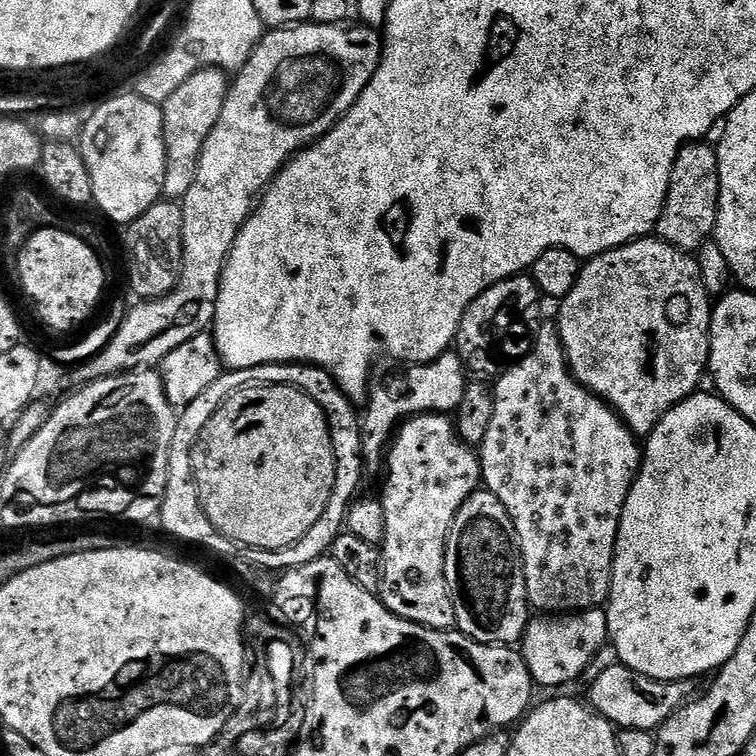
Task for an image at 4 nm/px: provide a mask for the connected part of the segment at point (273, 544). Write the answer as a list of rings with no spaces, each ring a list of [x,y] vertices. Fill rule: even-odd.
[[[262,384],[255,388],[243,388],[233,396],[228,396],[226,402],[222,402],[222,406],[218,406],[214,418],[210,418],[210,422],[206,422],[200,435],[200,441],[196,443],[192,451],[190,463],[192,463],[193,476],[191,479],[198,490],[200,505],[217,531],[226,539],[232,540],[241,549],[257,548],[267,552],[277,552],[283,548],[289,548],[302,538],[306,538],[306,533],[312,529],[314,522],[318,522],[318,518],[322,518],[322,510],[326,510],[326,506],[330,502],[330,494],[334,494],[338,471],[336,443],[332,441],[328,416],[322,410],[322,406],[318,406],[318,402],[314,402],[314,398],[307,396],[300,388],[292,388],[288,384]]]

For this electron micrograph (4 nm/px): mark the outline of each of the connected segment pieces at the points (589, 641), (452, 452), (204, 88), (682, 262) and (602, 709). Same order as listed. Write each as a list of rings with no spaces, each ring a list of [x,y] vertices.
[[[587,608],[579,614],[540,614],[528,621],[528,628],[524,631],[522,641],[522,655],[533,681],[539,687],[541,684],[544,688],[560,688],[571,680],[579,681],[586,666],[590,666],[594,654],[598,654],[598,650],[605,647],[609,640],[608,614],[604,608]]]
[[[444,414],[414,416],[400,425],[387,453],[388,477],[384,480],[384,543],[382,545],[382,580],[386,585],[388,609],[398,618],[406,618],[423,628],[447,632],[456,628],[454,602],[444,573],[444,555],[448,535],[458,510],[482,484],[479,455],[457,432],[455,423]]]
[[[203,68],[190,74],[190,78],[186,78],[186,82],[182,82],[178,86],[178,90],[174,90],[174,94],[170,94],[170,98],[166,98],[166,102],[162,105],[164,141],[166,142],[166,182],[164,183],[163,199],[180,202],[183,201],[186,194],[190,194],[190,186],[194,186],[194,174],[198,174],[198,162],[202,158],[206,138],[210,138],[210,130],[214,130],[214,126],[218,122],[218,114],[222,114],[222,106],[228,97],[229,87],[229,77],[221,69]]]
[[[645,238],[631,240],[620,248],[603,252],[601,256],[591,257],[581,267],[578,282],[574,282],[574,290],[570,290],[570,294],[566,294],[563,300],[559,301],[560,317],[555,317],[554,323],[560,330],[560,341],[564,347],[572,376],[584,388],[588,388],[595,396],[599,396],[600,399],[610,404],[613,410],[624,419],[628,429],[635,432],[637,437],[646,438],[658,426],[658,422],[663,416],[674,406],[678,406],[678,402],[693,395],[699,389],[700,381],[705,379],[708,366],[708,335],[710,334],[713,307],[713,301],[702,286],[695,255],[689,254],[685,249],[670,246],[662,238]]]
[[[617,662],[605,670],[598,678],[594,678],[592,684],[587,685],[587,703],[592,711],[599,716],[604,716],[617,729],[633,728],[634,730],[646,730],[655,733],[661,728],[679,708],[697,695],[697,685],[691,680],[662,681],[654,678],[646,678],[634,670],[630,670],[625,664]]]

